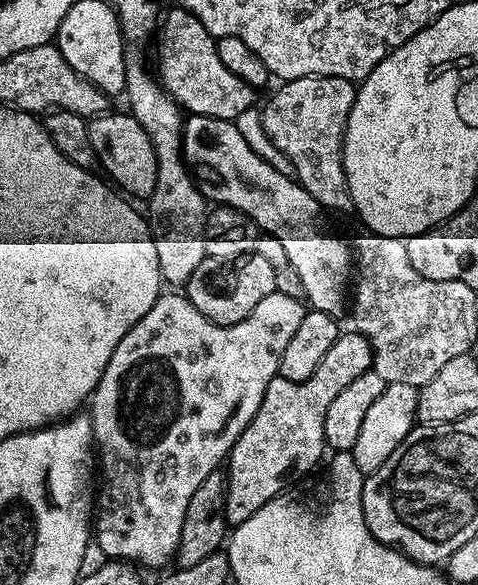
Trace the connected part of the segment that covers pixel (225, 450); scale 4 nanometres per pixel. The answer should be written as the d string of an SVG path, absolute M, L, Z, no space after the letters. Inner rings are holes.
M166 291L158 296L156 303L152 303L152 311L148 311L148 315L144 315L144 319L140 319L140 323L136 323L136 327L132 327L132 331L128 331L124 339L120 339L120 347L112 351L112 359L108 359L108 367L104 367L104 375L88 402L88 416L94 428L101 473L100 492L96 497L96 516L92 521L92 537L100 551L104 551L106 558L133 563L138 567L147 565L150 569L158 569L175 560L180 531L184 527L184 515L188 511L192 494L196 487L200 487L200 483L204 483L204 479L208 479L208 475L215 473L229 458L230 449L236 439L244 431L244 427L248 427L252 415L256 415L268 383L278 376L280 355L284 355L284 347L288 347L288 342L296 332L296 327L300 327L300 319L304 319L306 312L308 309L303 302L275 292L260 299L260 303L256 303L256 307L252 307L252 311L240 323L217 325L215 321L209 321L200 311L196 311L196 307L192 307L192 303L181 292Z

